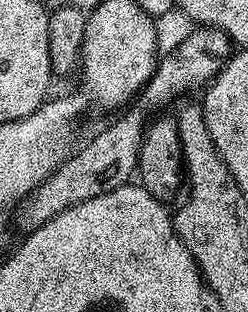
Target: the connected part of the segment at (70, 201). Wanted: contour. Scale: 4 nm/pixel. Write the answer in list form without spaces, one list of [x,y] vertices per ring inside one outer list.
[[[215,26],[193,29],[197,30],[191,31],[170,54],[160,55],[157,69],[141,93],[128,103],[122,118],[115,119],[106,130],[99,131],[78,154],[76,151],[66,158],[43,185],[37,186],[17,203],[17,222],[22,226],[22,231],[39,229],[47,224],[47,220],[59,216],[59,212],[67,212],[67,208],[83,204],[83,200],[103,196],[103,192],[115,192],[115,188],[126,185],[132,179],[129,177],[138,173],[137,161],[145,139],[145,127],[162,112],[168,111],[165,109],[176,98],[184,99],[185,93],[193,96],[196,90],[204,91],[210,82],[216,80],[217,73],[231,57],[231,39],[225,31]]]

